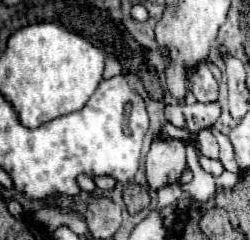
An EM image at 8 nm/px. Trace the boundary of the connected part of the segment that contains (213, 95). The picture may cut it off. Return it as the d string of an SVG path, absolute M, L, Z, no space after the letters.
M208 62L194 64L188 82L190 82L190 92L198 102L218 102L218 84L210 72Z

